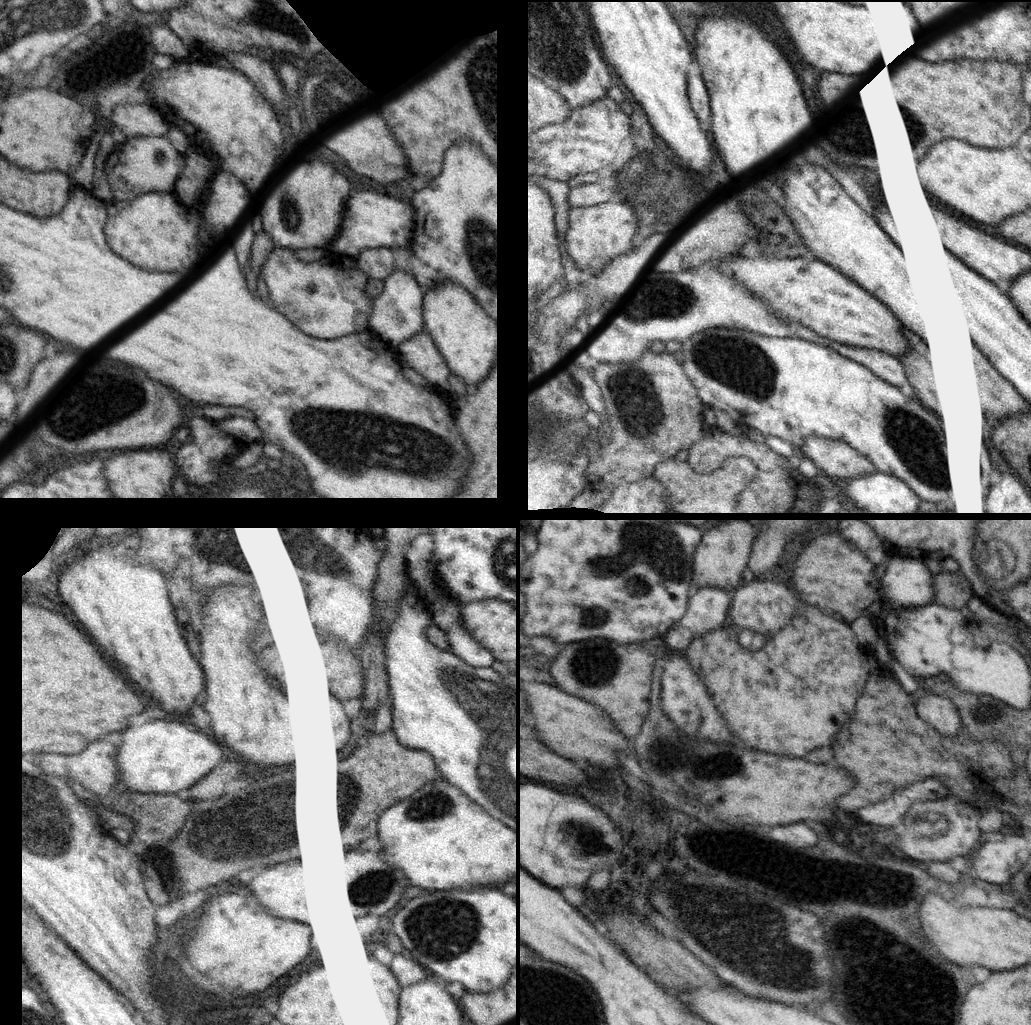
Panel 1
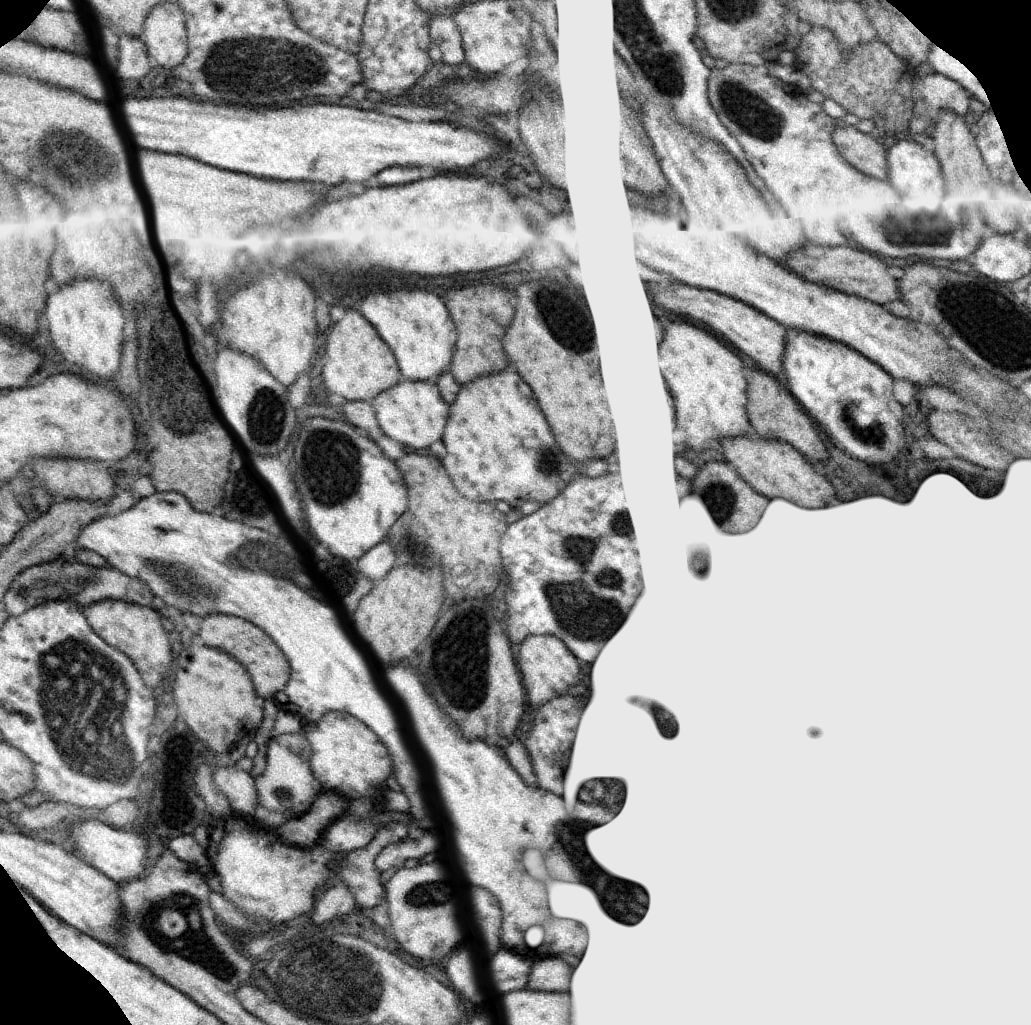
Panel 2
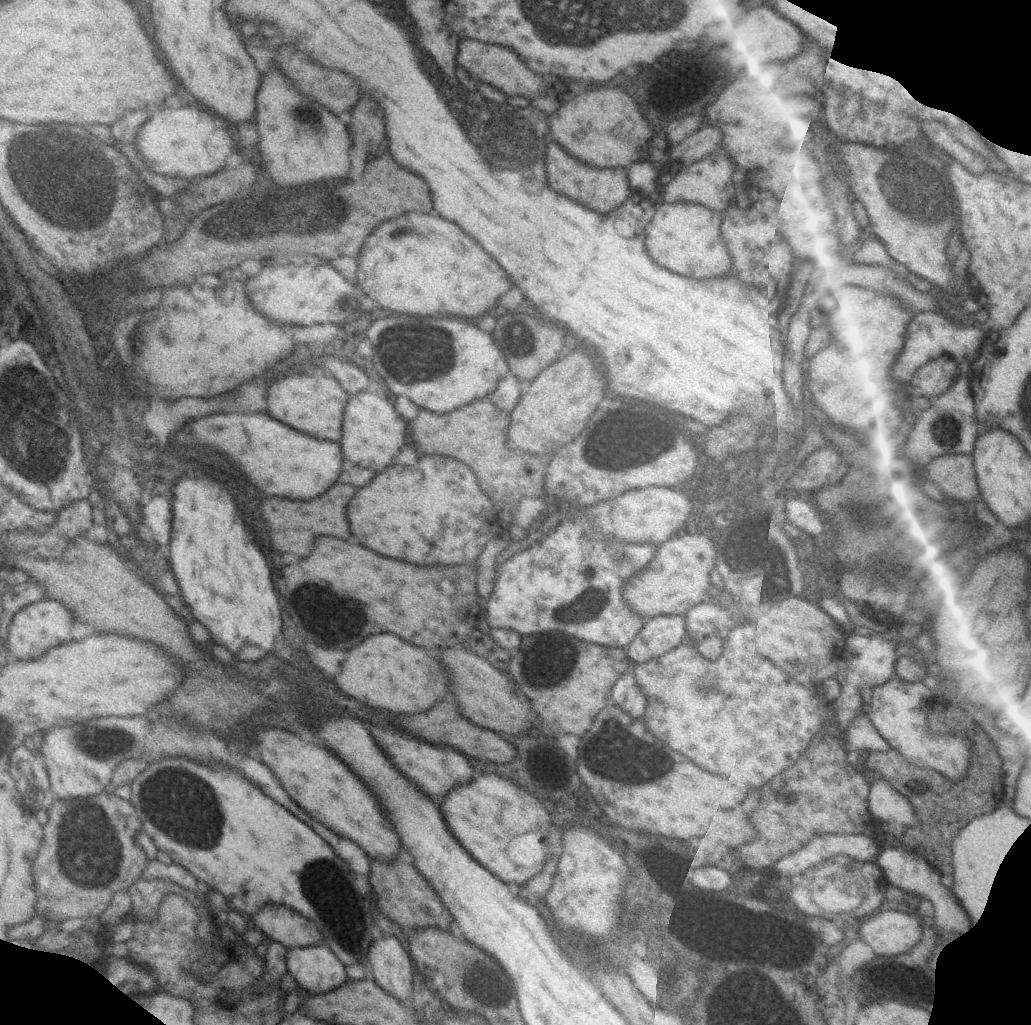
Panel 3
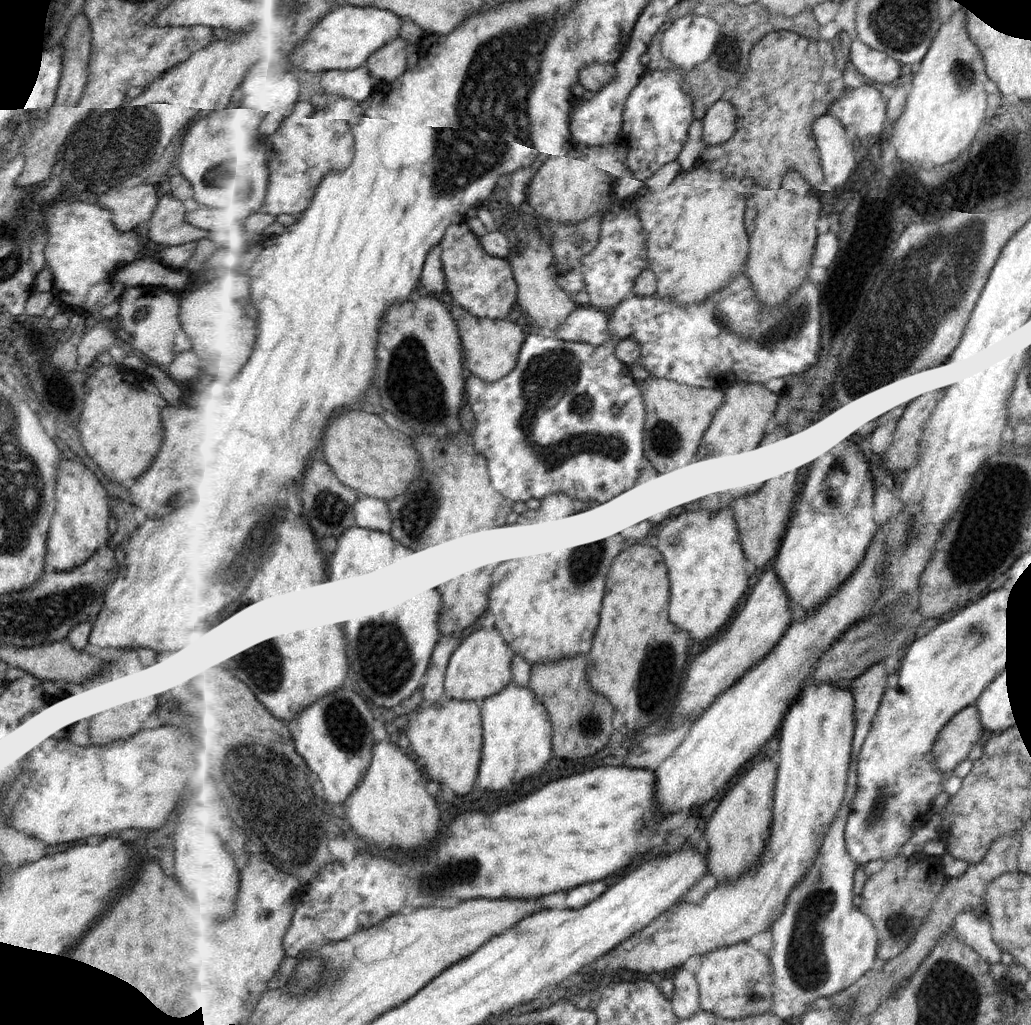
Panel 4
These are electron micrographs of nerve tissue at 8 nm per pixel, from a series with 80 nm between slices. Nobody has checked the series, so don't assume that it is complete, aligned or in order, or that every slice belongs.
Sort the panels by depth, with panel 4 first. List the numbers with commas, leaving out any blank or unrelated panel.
4, 2, 1, 3

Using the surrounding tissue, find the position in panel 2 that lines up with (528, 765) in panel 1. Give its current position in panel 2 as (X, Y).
(781, 403)

